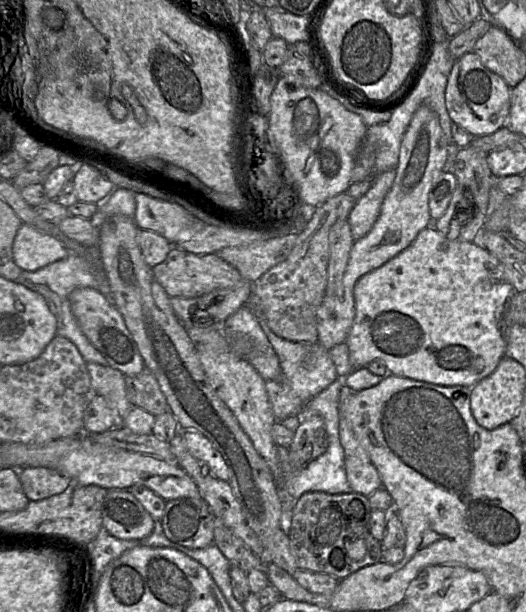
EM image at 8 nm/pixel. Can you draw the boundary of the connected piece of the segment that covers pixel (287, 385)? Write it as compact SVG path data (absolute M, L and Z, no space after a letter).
M260 319L259 324L279 359L281 377L266 381L265 387L276 421L281 422L290 416L299 415L312 398L339 376L328 350L317 342L292 342L276 335L269 328L265 319Z

